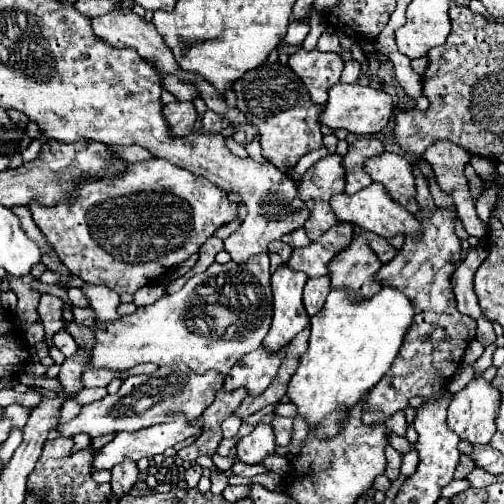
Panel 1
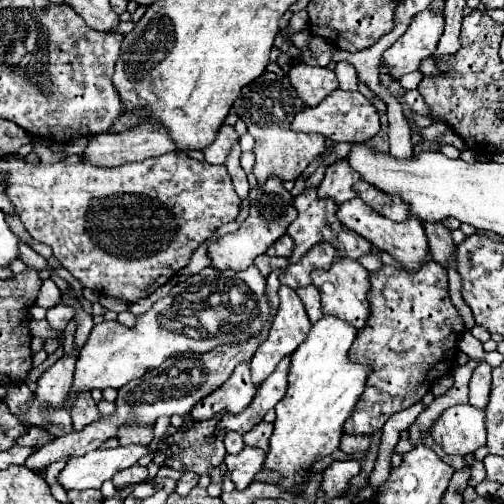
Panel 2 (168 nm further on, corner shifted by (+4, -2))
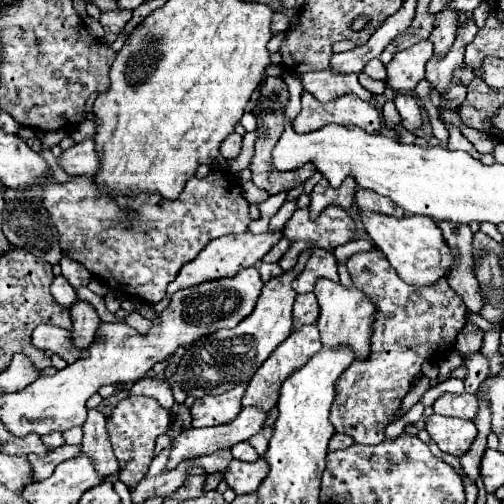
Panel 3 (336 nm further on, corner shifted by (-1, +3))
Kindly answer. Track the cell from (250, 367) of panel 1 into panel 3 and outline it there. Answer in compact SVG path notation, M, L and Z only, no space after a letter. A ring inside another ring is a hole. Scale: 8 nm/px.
M240 384L224 394L198 398L190 408L192 426L204 428L204 426L220 426L220 424L232 422L242 410L240 400L244 396L244 390L246 390L246 384Z

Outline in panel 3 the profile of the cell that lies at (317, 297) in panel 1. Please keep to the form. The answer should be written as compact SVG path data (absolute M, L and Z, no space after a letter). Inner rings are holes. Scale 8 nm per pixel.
M314 292L298 294L296 304L294 304L294 328L292 330L298 330L300 326L306 326L306 324L314 324L318 314L320 314L320 308L318 308L318 300Z

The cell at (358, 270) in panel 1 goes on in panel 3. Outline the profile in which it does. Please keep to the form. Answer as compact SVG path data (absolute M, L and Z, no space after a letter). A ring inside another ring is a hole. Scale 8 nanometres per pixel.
M320 278L316 282L314 294L316 294L318 306L320 306L320 316L316 320L316 328L320 330L322 346L348 346L350 350L354 350L356 360L368 358L370 326L372 326L372 316L376 312L370 298L364 292L360 292L358 288L344 288L342 284L336 284L326 278Z

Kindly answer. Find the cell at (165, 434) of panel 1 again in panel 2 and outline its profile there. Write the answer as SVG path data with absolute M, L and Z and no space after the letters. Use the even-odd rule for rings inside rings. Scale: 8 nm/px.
M131 443L115 449L95 449L81 457L71 457L65 469L59 473L57 481L65 489L101 489L105 479L111 479L115 473L135 465L143 455L157 453L159 449L149 449L149 445Z

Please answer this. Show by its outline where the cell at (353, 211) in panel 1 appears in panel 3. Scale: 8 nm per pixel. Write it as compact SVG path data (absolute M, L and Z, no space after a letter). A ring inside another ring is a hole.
M360 214L362 222L374 240L374 244L386 254L392 268L398 272L398 276L412 284L412 286L430 286L438 278L448 276L454 268L456 256L448 248L442 230L436 226L436 222L428 216L406 216L406 218L392 218L382 214Z

